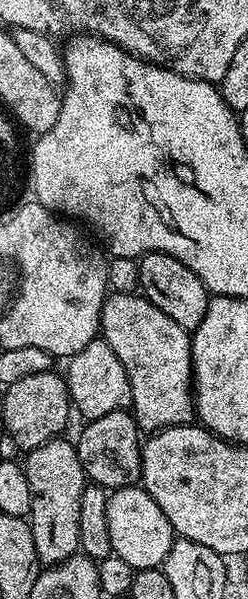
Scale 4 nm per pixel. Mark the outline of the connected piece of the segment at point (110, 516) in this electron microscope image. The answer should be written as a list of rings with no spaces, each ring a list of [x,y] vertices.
[[[143,486],[117,487],[108,496],[106,521],[110,528],[110,545],[112,554],[122,557],[126,565],[137,572],[151,567],[160,567],[166,553],[172,548],[174,532],[166,513],[158,509],[158,501],[144,491]]]

